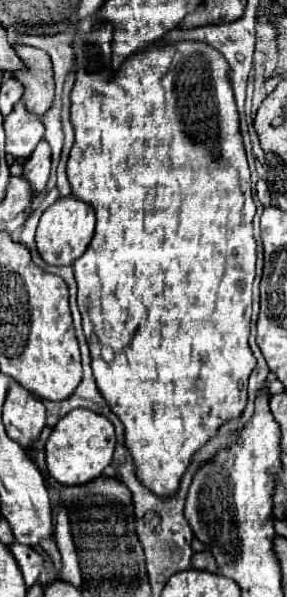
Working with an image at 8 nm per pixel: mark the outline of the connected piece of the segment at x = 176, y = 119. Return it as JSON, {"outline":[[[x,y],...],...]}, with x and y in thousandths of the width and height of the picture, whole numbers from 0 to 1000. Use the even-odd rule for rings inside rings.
{"outline":[[[328,37],[321,47],[307,54],[293,50],[265,50],[258,57],[258,70],[251,70],[251,84],[265,94],[265,137],[258,147],[244,154],[244,204],[258,214],[258,245],[244,251],[237,261],[237,275],[230,275],[230,291],[251,312],[251,325],[265,325],[265,332],[321,342],[328,355],[334,355],[334,389],[328,399],[307,412],[307,419],[258,439],[258,462],[265,462],[265,476],[272,476],[272,516],[286,523],[286,546],[293,546],[293,559],[314,580],[314,593],[321,593],[321,620],[328,620],[328,633],[334,643],[355,657],[355,663],[369,667],[369,673],[383,677],[383,687],[425,704],[432,717],[439,717],[439,747],[467,767],[474,777],[474,794],[488,801],[488,807],[523,817],[530,824],[544,824],[551,831],[599,831],[620,821],[627,801],[648,791],[676,757],[718,744],[725,734],[739,734],[760,720],[767,710],[780,710],[801,700],[822,700],[843,693],[850,680],[857,680],[857,647],[864,647],[864,633],[871,623],[892,613],[892,600],[871,586],[864,576],[864,563],[871,563],[871,526],[878,526],[878,472],[885,472],[885,459],[892,459],[892,402],[885,402],[885,389],[878,389],[878,365],[892,355],[885,335],[878,335],[878,315],[871,315],[871,281],[857,271],[857,255],[850,255],[850,238],[843,238],[843,224],[836,224],[836,208],[829,208],[829,188],[822,188],[822,171],[815,171],[815,151],[808,141],[794,134],[794,104],[780,101],[780,94],[767,94],[767,87],[753,87],[753,80],[739,80],[732,74],[697,74],[697,70],[655,70],[655,67],[627,67],[613,74],[523,74],[509,84],[474,87],[460,94],[446,94],[446,101],[411,114],[390,117],[383,111],[383,74],[390,74],[390,40],[383,37]],[[383,580],[397,586],[397,600],[390,603],[362,603],[355,600],[355,583]]]}

